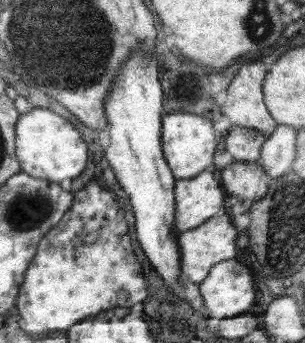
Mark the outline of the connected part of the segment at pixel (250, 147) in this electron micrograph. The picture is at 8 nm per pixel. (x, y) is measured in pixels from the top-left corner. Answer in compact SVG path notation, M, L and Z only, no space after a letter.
M232 125L225 136L225 150L235 161L255 163L261 157L262 144L268 136L255 129Z

